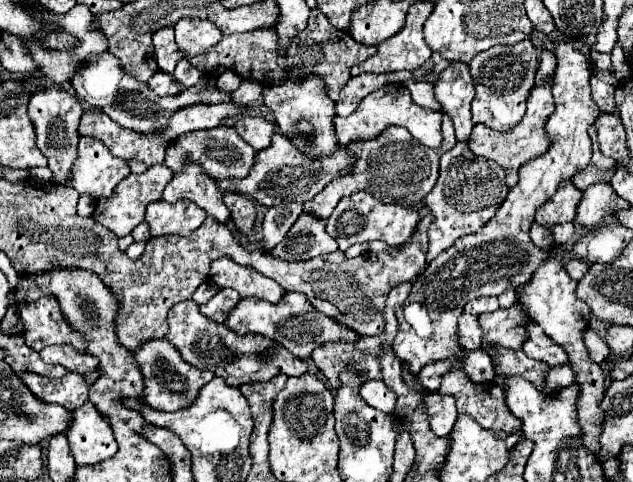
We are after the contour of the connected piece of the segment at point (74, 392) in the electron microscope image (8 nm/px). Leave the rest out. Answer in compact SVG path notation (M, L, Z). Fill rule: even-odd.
M68 372L62 378L46 378L38 374L22 376L22 382L30 388L30 392L46 402L46 404L60 404L68 412L78 410L88 400L88 384L80 374Z

